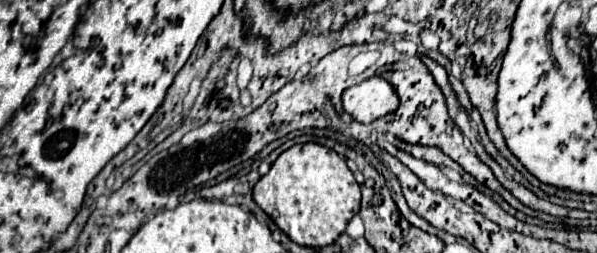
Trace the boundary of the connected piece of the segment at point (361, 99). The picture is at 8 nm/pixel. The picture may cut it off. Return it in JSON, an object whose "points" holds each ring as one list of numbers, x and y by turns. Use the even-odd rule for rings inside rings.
{"points":[[383,77,365,79,343,91,343,109,359,123,371,123,399,105,395,89]]}

